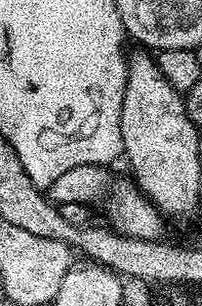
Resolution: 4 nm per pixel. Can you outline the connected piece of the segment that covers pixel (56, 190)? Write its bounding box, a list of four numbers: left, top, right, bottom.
[49,164,164,240]

